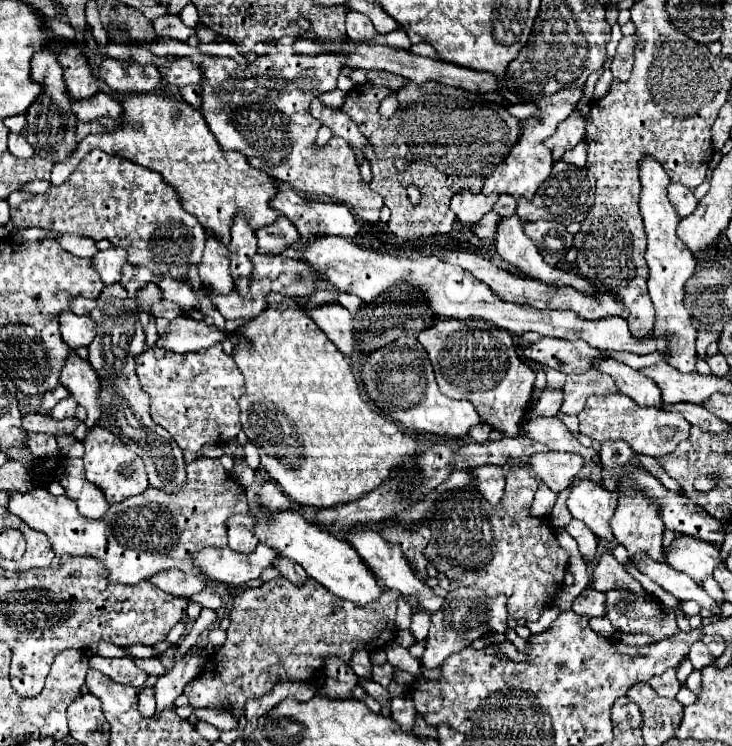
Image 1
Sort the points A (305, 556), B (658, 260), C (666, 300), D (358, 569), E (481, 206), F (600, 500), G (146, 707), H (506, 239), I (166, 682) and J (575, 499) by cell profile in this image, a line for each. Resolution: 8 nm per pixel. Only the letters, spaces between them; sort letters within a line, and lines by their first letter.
A D
B C
E
F J
G
H
I

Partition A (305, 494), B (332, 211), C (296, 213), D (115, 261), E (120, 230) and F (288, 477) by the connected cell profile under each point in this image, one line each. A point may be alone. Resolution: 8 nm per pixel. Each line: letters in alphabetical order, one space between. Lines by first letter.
A F
B C
D
E

